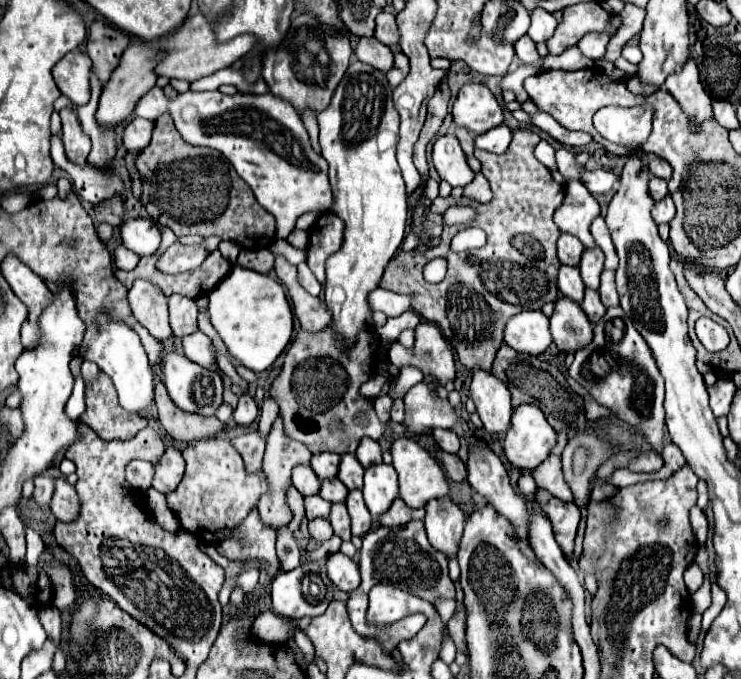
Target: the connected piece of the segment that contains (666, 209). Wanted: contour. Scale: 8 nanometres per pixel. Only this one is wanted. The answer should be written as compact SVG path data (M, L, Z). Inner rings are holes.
M670 195L662 201L658 201L652 209L652 217L656 223L670 223L674 219L674 215L676 215L676 209L674 209L674 201Z

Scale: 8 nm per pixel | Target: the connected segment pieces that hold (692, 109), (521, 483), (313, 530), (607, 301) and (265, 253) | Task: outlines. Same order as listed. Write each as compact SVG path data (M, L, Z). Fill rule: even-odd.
M690 59L682 69L672 73L666 79L664 87L672 93L672 97L678 101L678 105L690 119L706 121L712 117L712 99L700 83L694 59Z
M522 475L518 480L519 493L525 495L525 497L530 497L530 495L535 494L537 485L531 475Z
M314 519L308 523L308 529L310 529L310 535L316 539L316 541L326 541L330 539L334 533L332 533L332 525L328 523L328 519Z
M604 271L602 273L602 283L600 283L598 291L600 291L602 303L606 307L618 305L618 291L616 291L616 283L614 283L614 271Z
M240 249L236 263L258 273L270 273L274 267L274 255L268 249Z

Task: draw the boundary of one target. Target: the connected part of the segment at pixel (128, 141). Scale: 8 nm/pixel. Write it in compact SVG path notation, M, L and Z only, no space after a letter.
M134 119L128 123L126 131L124 131L124 145L128 151L138 151L144 149L150 143L154 131L154 121L146 121L146 119Z

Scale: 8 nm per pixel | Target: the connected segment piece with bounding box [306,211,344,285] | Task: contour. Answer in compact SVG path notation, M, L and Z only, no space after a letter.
M332 211L322 213L316 223L308 229L308 249L306 249L306 263L316 275L316 279L324 285L324 263L330 253L336 253L342 245L344 237L344 223Z

